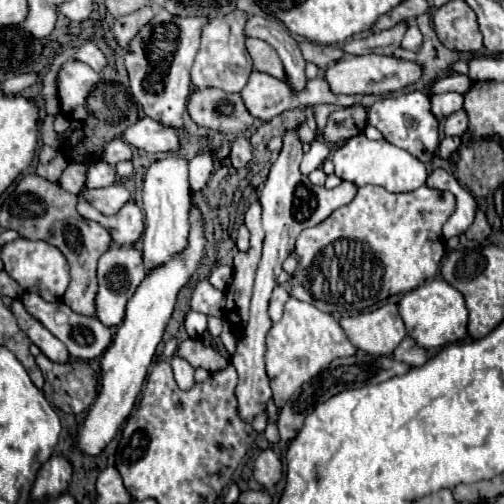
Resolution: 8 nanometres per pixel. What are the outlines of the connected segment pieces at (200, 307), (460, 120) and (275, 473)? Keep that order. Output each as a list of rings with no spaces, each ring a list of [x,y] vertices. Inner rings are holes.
[[[209,280],[197,282],[193,296],[191,296],[191,310],[203,312],[207,316],[219,316],[225,314],[225,294],[209,284]]]
[[[463,110],[451,114],[445,120],[445,136],[463,136],[467,130],[467,116]]]
[[[269,448],[263,450],[253,464],[253,478],[265,488],[273,488],[281,480],[281,474],[283,474],[283,466],[277,454]]]

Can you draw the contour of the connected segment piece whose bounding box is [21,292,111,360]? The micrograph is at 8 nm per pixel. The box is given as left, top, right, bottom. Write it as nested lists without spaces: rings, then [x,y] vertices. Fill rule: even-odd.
[[[25,292],[25,298],[21,298],[21,302],[33,318],[37,318],[53,336],[57,336],[67,346],[67,350],[73,358],[93,360],[93,358],[101,356],[107,350],[107,346],[111,342],[111,330],[105,324],[101,324],[97,318],[75,314],[63,302],[45,302],[39,294],[33,294],[33,292]]]

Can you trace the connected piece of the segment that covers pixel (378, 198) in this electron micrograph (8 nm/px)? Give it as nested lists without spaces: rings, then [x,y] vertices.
[[[363,186],[355,198],[335,210],[325,222],[307,228],[295,242],[297,270],[291,278],[291,296],[315,304],[323,312],[353,314],[355,310],[371,310],[383,304],[393,294],[403,294],[439,274],[439,264],[445,256],[441,228],[455,210],[455,198],[449,192],[421,186],[413,192],[387,192],[381,186]]]

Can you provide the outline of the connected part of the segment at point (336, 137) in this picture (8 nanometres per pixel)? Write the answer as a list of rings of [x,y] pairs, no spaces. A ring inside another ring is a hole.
[[[353,106],[353,108],[341,108],[331,112],[327,126],[323,130],[323,138],[327,142],[339,144],[343,140],[349,140],[357,134],[361,134],[367,126],[367,112],[361,106]]]

